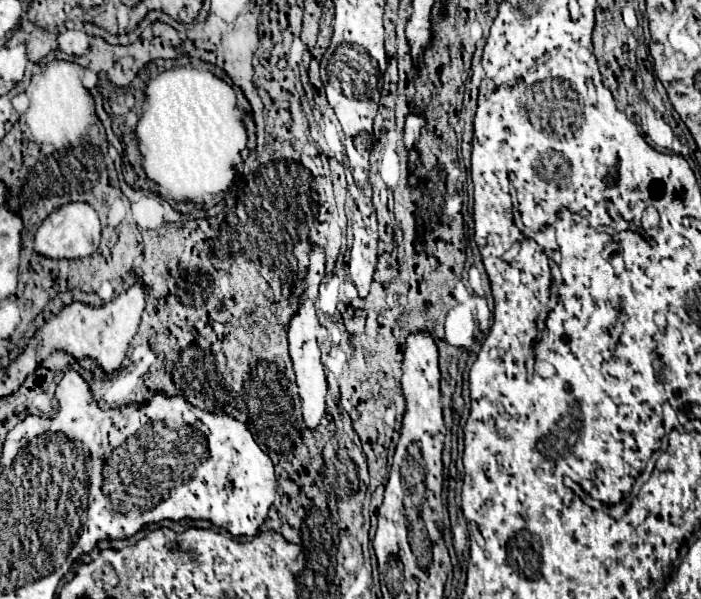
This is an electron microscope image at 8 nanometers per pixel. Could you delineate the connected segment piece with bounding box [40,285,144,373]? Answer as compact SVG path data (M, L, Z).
M140 285L130 287L126 293L122 293L120 297L102 307L90 307L74 301L72 305L64 307L60 315L48 319L40 327L46 329L46 357L54 351L66 351L76 361L92 357L100 365L100 369L104 369L104 373L114 373L122 365L128 345L138 331L142 311L144 311L144 289Z

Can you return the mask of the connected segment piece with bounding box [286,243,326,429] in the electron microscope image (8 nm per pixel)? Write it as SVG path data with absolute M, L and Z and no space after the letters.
M310 245L310 265L306 273L306 291L302 295L302 303L290 323L286 325L288 331L288 345L290 345L290 357L294 363L294 373L296 373L296 385L298 385L298 395L302 401L302 419L306 427L316 429L322 415L324 415L324 397L326 397L326 375L320 363L320 347L318 347L317 335L319 330L318 317L314 303L318 297L318 285L324 277L324 249L320 245Z

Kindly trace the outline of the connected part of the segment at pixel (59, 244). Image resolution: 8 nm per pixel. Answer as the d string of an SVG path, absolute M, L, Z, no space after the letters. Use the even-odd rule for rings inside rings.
M68 203L56 209L52 215L44 219L40 225L36 239L34 239L34 251L48 259L84 259L98 251L100 245L100 219L96 211L88 203Z

